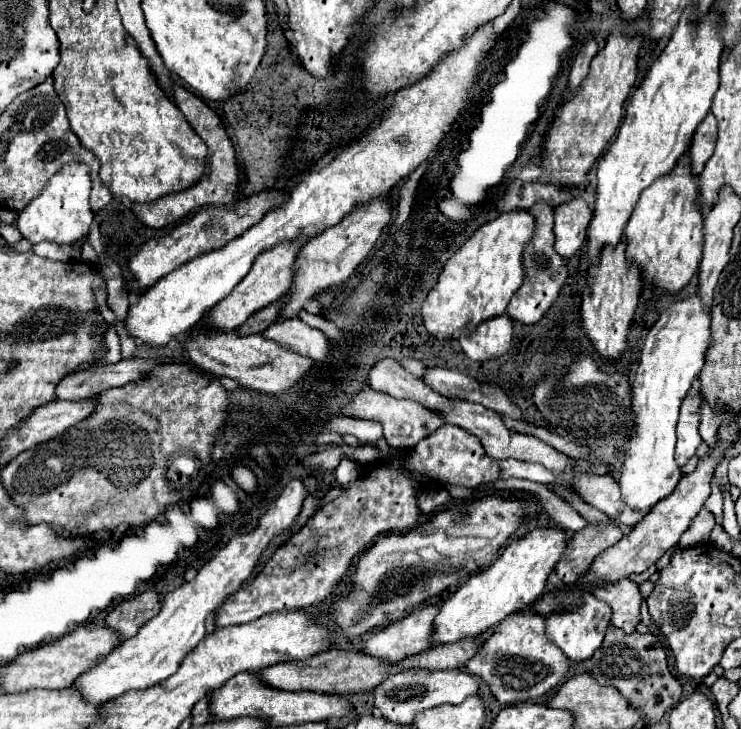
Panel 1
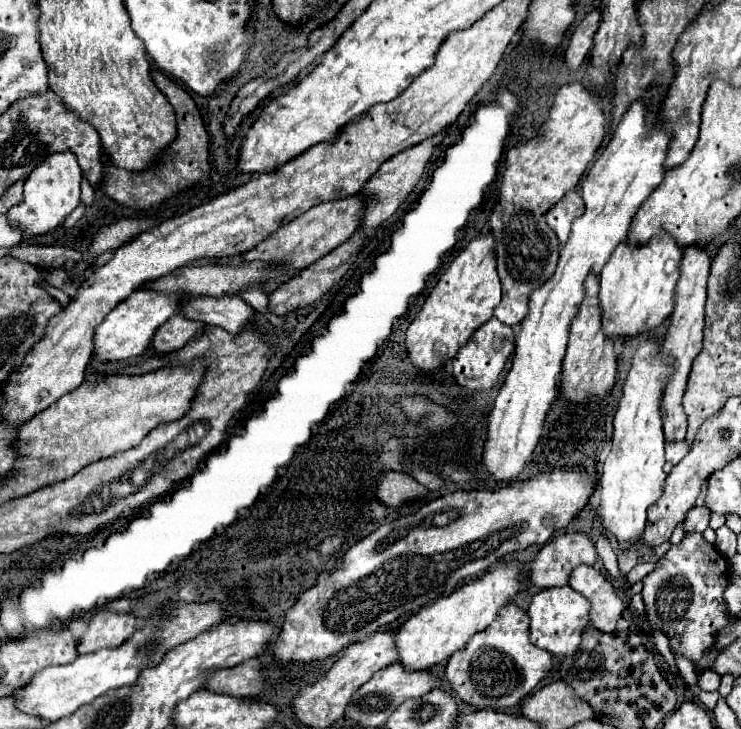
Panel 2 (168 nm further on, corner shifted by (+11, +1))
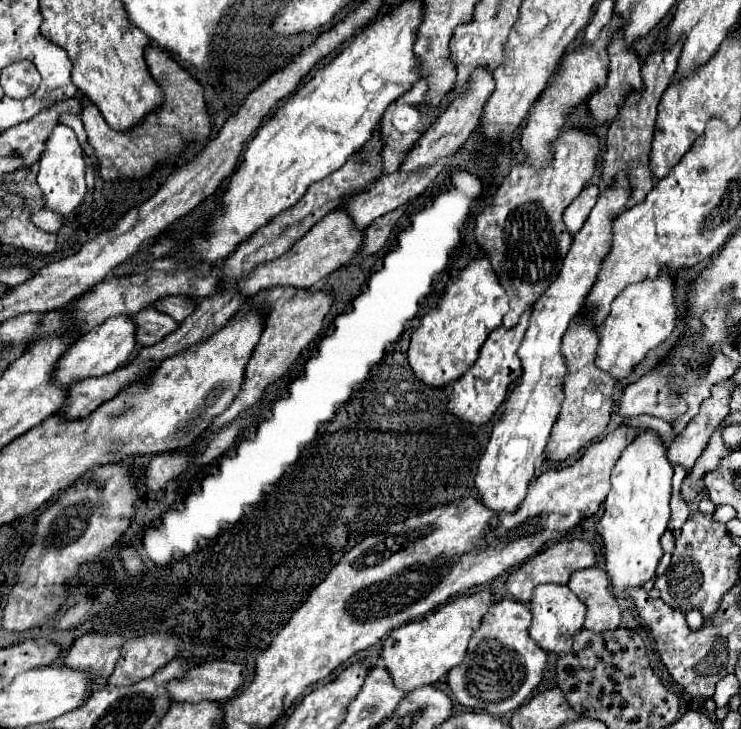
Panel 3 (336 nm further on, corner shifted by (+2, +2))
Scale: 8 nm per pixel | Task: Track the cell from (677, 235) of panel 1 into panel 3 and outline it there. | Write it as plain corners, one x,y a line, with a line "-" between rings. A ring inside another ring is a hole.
662,269
656,279
644,279
640,283
628,285
614,301
612,311
602,323
600,347
596,365
610,373
614,379
624,379
630,371
644,359
648,349
662,343
676,327
678,307
676,307
676,285
674,273

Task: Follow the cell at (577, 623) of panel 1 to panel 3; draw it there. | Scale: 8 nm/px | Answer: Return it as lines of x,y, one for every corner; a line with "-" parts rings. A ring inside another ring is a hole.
540,585
534,589
532,601
532,625
530,625
530,637
536,641
538,647
552,653
568,653
572,647
572,637
576,631
582,629
584,617
586,617
586,603
580,601
568,585

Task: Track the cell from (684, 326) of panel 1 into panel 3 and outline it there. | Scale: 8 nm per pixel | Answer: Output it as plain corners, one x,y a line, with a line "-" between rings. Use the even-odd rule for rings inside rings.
652,429
640,431
612,469
612,489
604,501
600,533
606,547
606,573
610,575
614,593
644,585
656,573
662,559
658,539
670,521
672,475
674,469
668,461
662,437

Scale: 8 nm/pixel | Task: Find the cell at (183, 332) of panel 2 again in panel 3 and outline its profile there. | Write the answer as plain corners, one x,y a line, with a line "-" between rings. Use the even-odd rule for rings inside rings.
148,307
146,311
140,311
134,315
138,323
138,345
148,347
158,341
162,341
166,335
174,333
180,323
170,319
170,315
156,311
154,307

